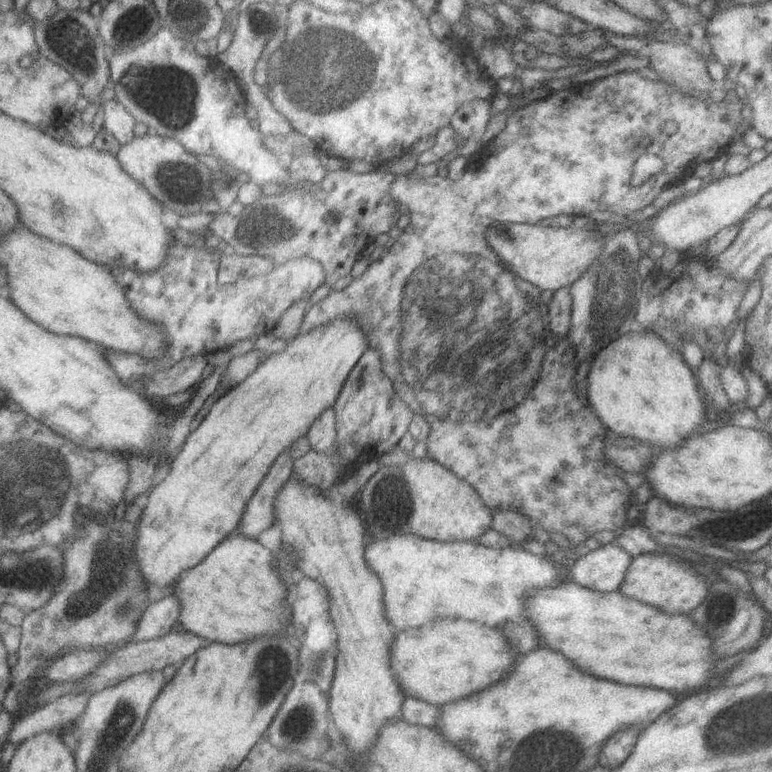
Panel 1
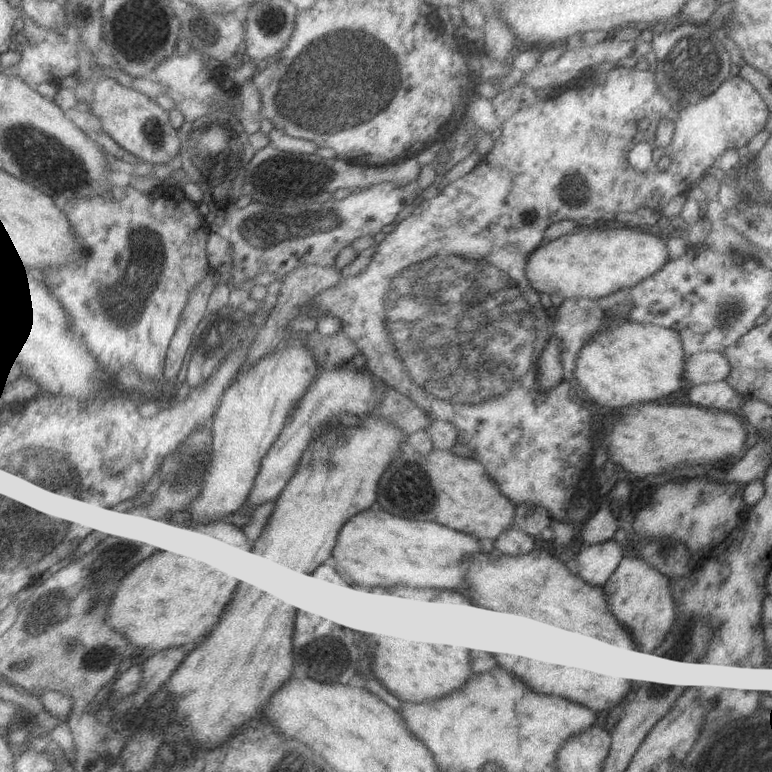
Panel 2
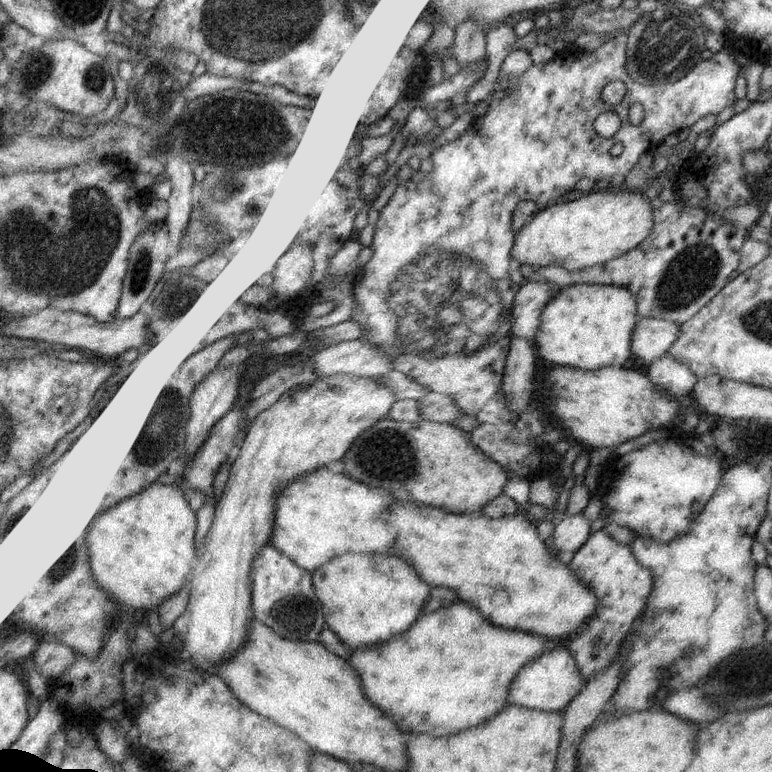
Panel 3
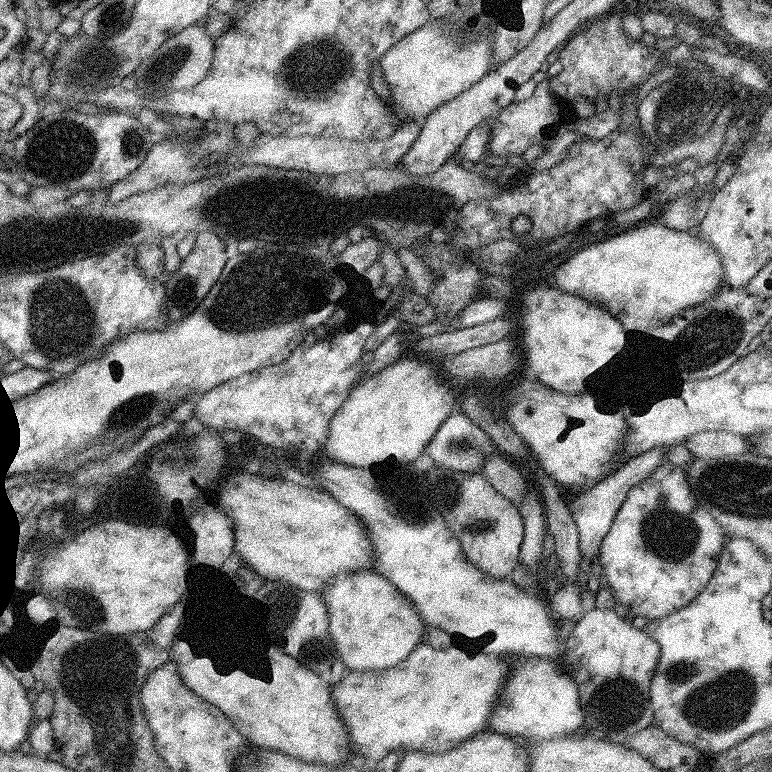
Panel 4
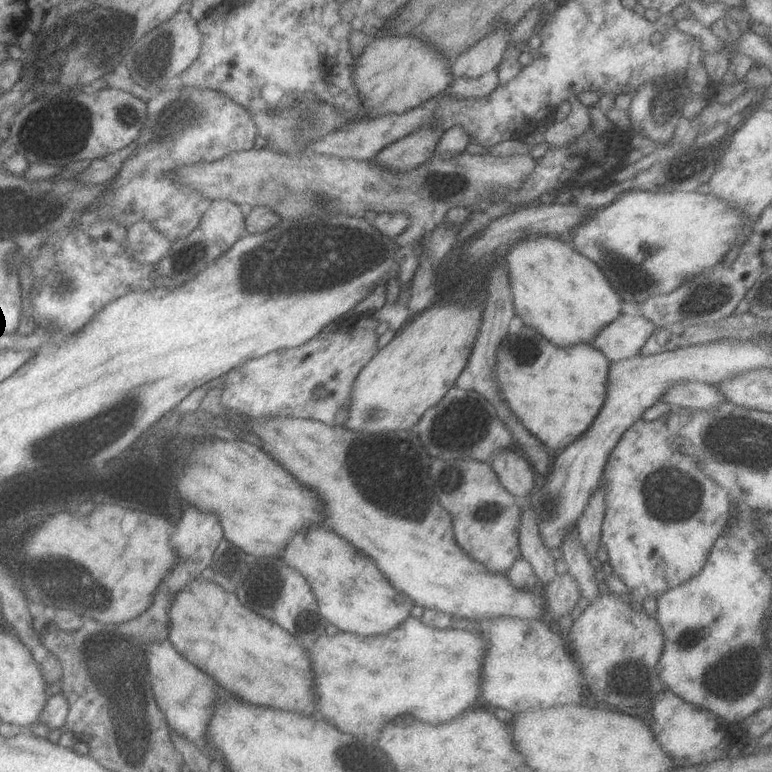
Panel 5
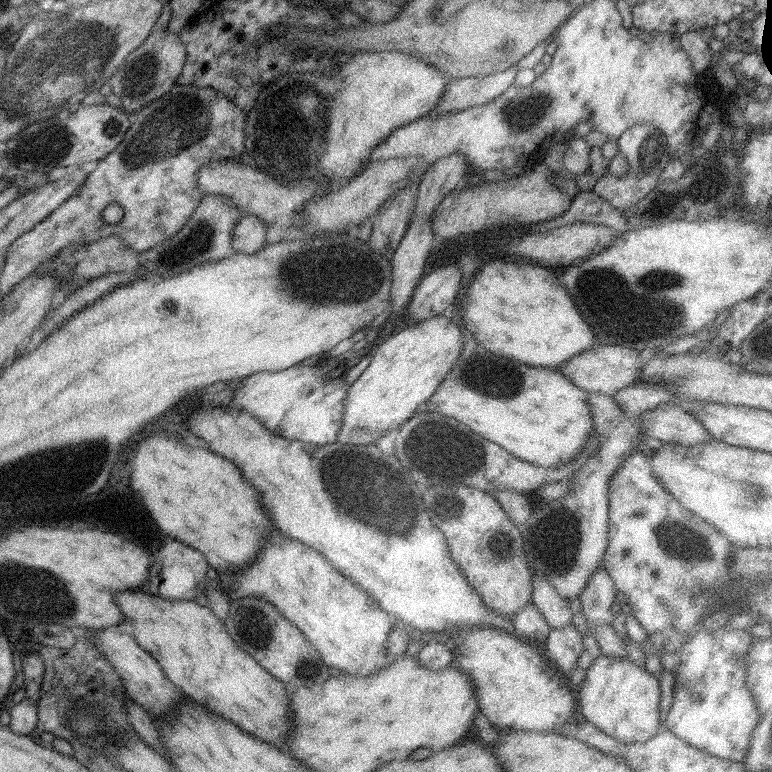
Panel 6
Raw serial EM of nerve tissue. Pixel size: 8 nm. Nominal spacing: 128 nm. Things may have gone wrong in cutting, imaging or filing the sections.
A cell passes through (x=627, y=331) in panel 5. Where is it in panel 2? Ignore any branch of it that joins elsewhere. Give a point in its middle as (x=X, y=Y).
(x=703, y=368)

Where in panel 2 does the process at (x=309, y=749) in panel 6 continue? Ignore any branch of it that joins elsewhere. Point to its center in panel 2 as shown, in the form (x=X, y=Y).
(x=500, y=719)

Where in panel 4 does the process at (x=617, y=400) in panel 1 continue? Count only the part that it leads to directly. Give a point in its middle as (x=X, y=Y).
(x=569, y=345)

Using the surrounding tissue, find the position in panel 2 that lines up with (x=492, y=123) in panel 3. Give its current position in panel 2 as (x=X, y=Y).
(x=515, y=156)

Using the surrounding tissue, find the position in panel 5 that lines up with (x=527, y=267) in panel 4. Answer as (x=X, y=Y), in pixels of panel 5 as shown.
(x=533, y=233)

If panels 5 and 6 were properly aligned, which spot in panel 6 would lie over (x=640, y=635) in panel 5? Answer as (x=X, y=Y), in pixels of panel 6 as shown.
(x=652, y=679)

